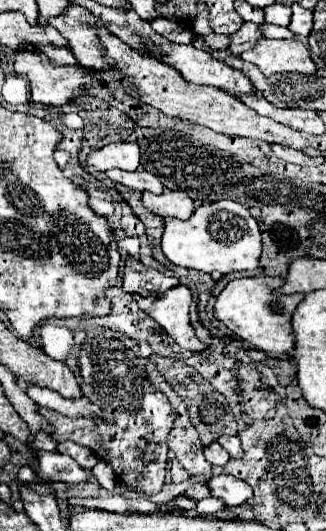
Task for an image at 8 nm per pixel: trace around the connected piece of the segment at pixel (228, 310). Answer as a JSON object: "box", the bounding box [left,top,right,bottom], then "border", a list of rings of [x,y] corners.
{"box":[214,277,304,353],"border":[[[252,277],[252,279],[234,279],[230,281],[214,303],[214,317],[222,321],[228,329],[232,329],[238,337],[258,347],[264,353],[288,353],[294,347],[294,335],[290,327],[292,313],[296,305],[304,299],[304,295],[280,295],[272,299],[272,291],[282,283],[280,277]]]}

